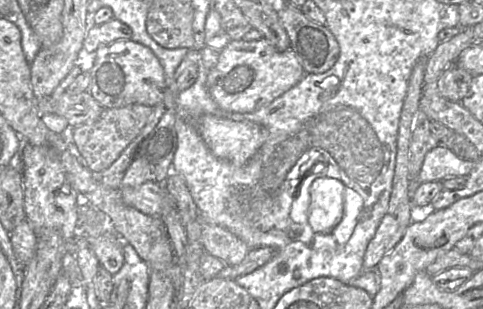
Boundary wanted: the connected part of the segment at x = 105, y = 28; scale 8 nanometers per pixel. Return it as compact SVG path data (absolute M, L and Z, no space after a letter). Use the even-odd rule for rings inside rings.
M114 17L100 25L91 25L83 40L82 49L95 52L99 47L119 40L130 40L132 31Z

